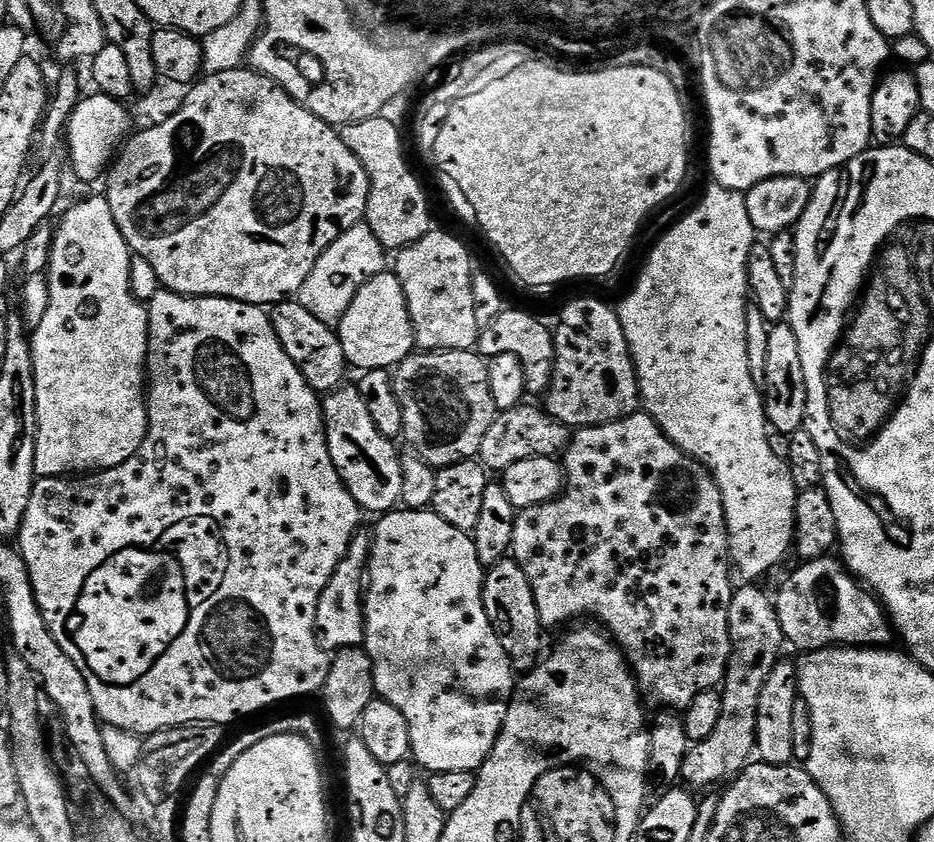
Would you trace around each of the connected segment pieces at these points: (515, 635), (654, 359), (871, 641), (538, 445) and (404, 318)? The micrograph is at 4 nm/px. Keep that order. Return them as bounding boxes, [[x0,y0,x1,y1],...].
[[484,558,546,674],[618,183,798,582],[774,554,894,653],[478,407,570,474],[338,271,418,372]]

